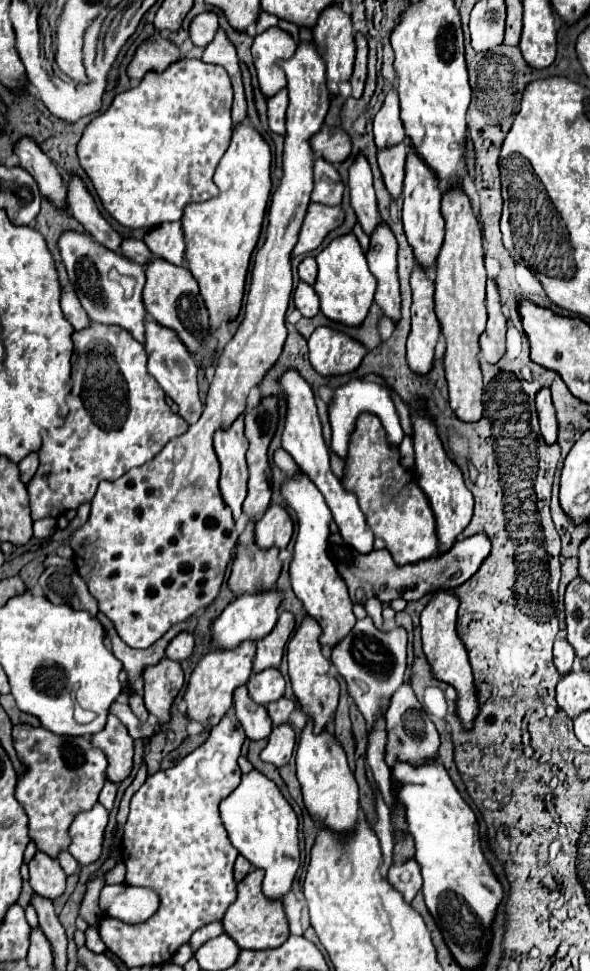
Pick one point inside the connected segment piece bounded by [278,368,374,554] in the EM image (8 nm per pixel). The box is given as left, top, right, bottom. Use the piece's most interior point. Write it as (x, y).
(302, 437)

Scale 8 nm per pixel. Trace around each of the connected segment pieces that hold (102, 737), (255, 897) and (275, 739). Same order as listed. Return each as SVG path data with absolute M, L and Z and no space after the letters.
M110 714L104 730L90 736L90 742L106 754L108 778L116 784L122 782L132 770L132 754L134 754L134 740L128 734L126 726L116 716Z
M256 868L242 882L238 882L238 898L236 898L236 902L228 908L228 912L222 918L224 932L230 938L234 938L234 942L240 948L256 948L256 950L278 948L290 936L288 920L286 920L286 914L284 914L284 906L282 906L280 900L276 902L276 900L264 896L262 880L264 880L264 870Z
M282 724L282 726L276 726L272 730L272 734L268 736L268 744L266 748L262 750L260 758L264 762L270 762L274 766L286 766L292 758L292 752L294 752L294 744L296 744L296 734L294 730L290 728L290 724Z

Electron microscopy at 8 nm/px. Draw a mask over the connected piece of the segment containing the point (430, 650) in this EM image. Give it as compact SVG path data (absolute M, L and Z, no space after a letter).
M440 590L434 594L430 604L420 614L422 646L424 646L424 654L430 662L430 666L434 670L434 676L456 688L456 692L458 692L458 716L460 716L464 728L470 728L472 720L476 716L476 710L478 710L478 702L476 702L476 694L474 694L474 678L472 678L468 654L466 654L462 640L456 634L456 610L458 610L458 598L454 598L452 592Z

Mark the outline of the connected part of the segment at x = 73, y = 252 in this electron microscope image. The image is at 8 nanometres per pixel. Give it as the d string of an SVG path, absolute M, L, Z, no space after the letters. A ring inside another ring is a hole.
M64 230L60 240L58 240L58 248L64 260L64 266L68 270L68 278L70 284L74 286L76 296L82 302L82 308L86 310L86 314L90 316L90 320L100 322L100 324L116 324L122 326L124 330L128 330L138 342L144 342L144 318L146 318L146 308L142 304L142 286L144 286L144 268L122 256L120 252L112 252L110 248L98 244L92 234L88 232L76 232L76 230ZM116 268L120 274L130 274L136 278L136 286L134 286L134 294L132 298L124 298L124 290L118 282L108 278L108 272Z

